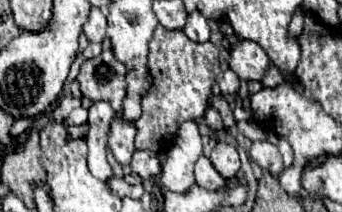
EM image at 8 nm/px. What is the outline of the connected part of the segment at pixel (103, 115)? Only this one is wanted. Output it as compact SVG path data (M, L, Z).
M98 101L88 109L88 169L98 179L114 177L108 161L106 161L106 139L110 131L110 123L114 119L114 109L106 101Z

